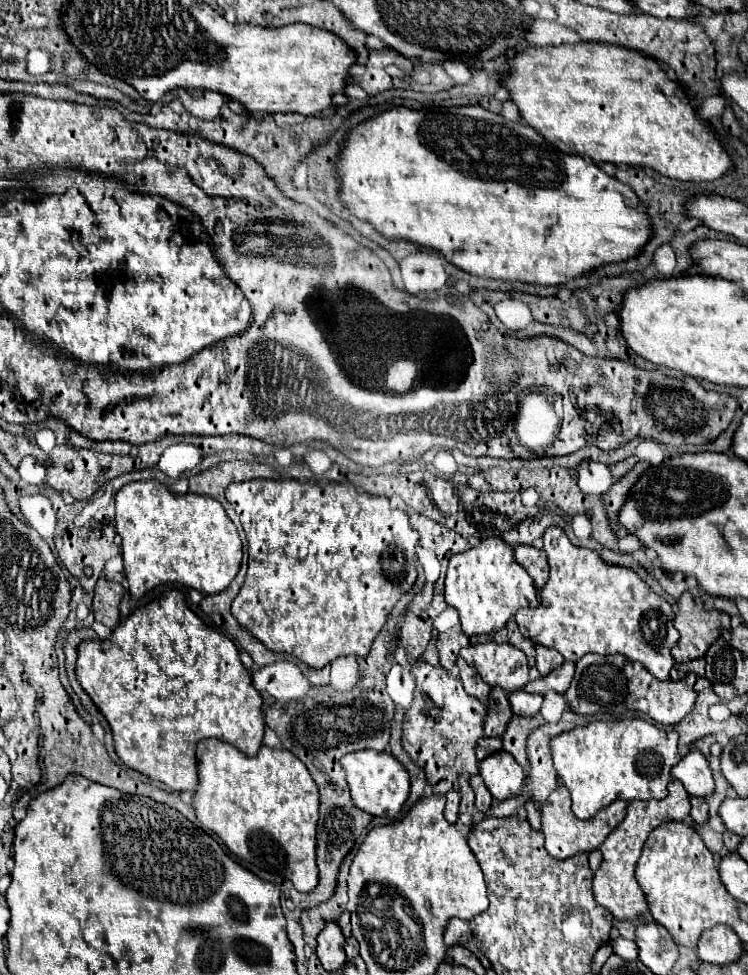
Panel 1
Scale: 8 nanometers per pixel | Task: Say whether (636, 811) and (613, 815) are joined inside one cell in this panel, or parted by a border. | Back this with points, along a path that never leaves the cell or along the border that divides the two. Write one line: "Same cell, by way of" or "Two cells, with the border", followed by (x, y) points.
Two cells, with the border (599, 849), (601, 844), (607, 839), (607, 836), (625, 819), (628, 803)

